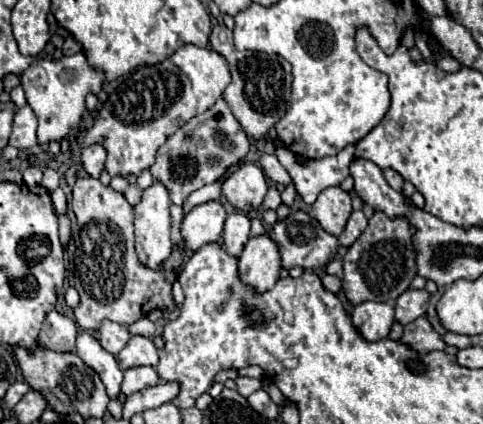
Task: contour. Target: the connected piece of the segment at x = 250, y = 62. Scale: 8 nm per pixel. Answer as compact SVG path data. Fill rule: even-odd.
M216 25L210 35L210 47L226 57L230 65L232 81L224 89L222 97L230 105L234 117L242 129L256 141L264 141L268 131L284 117L290 109L290 87L292 87L292 67L278 55L266 55L258 51L238 51L234 47L232 31L224 25Z

